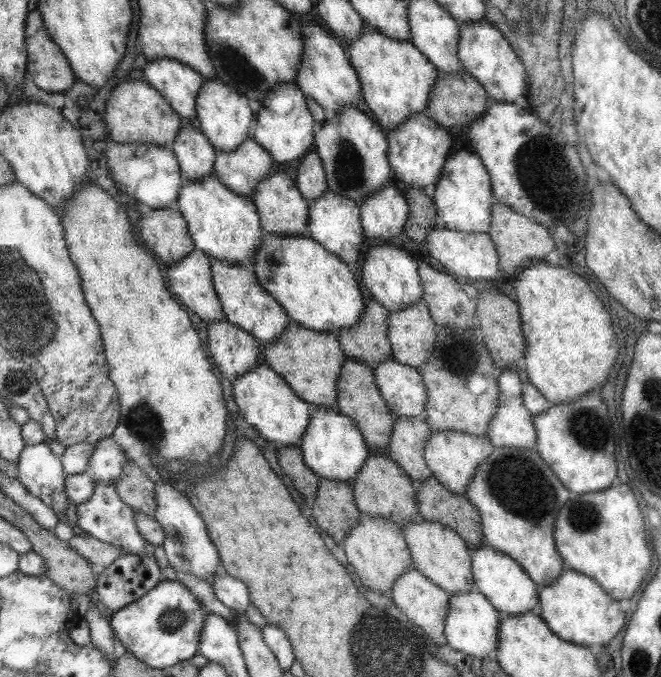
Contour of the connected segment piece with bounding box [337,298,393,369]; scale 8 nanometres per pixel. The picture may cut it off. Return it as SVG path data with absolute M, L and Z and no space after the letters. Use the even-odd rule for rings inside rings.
M373 298L367 300L361 321L350 329L339 330L338 342L347 359L371 366L392 358L392 347L388 338L389 311Z

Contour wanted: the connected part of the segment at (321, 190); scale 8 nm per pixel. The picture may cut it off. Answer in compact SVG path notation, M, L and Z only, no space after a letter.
M311 151L303 157L303 161L299 162L295 183L298 184L298 190L302 192L308 204L318 201L329 190L325 168L315 151Z

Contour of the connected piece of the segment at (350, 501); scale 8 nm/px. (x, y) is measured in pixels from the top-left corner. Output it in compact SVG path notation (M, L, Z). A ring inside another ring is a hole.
M323 477L318 479L318 484L318 492L315 493L315 500L313 506L311 506L313 518L333 538L333 542L341 546L343 544L343 537L347 536L354 523L359 521L357 504L354 502L354 491L345 482L327 480Z

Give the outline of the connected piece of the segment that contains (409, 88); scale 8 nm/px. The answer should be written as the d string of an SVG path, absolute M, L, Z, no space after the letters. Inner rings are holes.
M363 24L359 37L345 43L350 62L362 84L362 104L383 128L397 127L413 113L425 113L431 88L438 80L433 63L409 40L399 41Z

